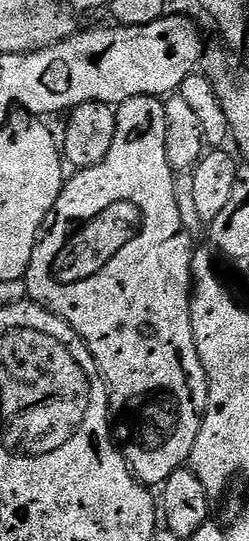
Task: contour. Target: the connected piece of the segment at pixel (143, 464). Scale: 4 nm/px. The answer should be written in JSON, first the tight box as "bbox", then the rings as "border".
{"bbox":[26,96,208,488],"border":[[[134,96],[130,100],[120,103],[115,107],[116,112],[116,131],[114,132],[114,144],[110,144],[110,152],[106,152],[106,160],[99,162],[93,166],[85,166],[77,169],[76,174],[67,179],[62,189],[58,200],[54,204],[54,208],[49,212],[48,219],[44,221],[44,227],[40,230],[39,236],[36,238],[36,247],[30,256],[30,264],[28,265],[28,273],[26,275],[26,294],[31,301],[37,306],[42,306],[46,310],[51,310],[53,314],[57,314],[59,318],[69,322],[74,328],[74,332],[80,339],[87,344],[88,351],[94,356],[96,366],[100,370],[100,374],[104,378],[104,383],[108,385],[108,405],[111,413],[114,415],[115,425],[118,427],[118,434],[121,439],[125,438],[128,443],[123,443],[124,459],[128,461],[128,466],[132,473],[140,482],[144,483],[149,488],[163,487],[164,481],[175,472],[181,469],[191,459],[192,449],[194,448],[194,440],[198,440],[198,428],[202,428],[202,420],[204,419],[204,410],[208,406],[208,373],[202,368],[202,360],[196,351],[194,344],[194,332],[192,331],[192,256],[194,253],[194,245],[192,246],[192,238],[184,231],[184,218],[180,215],[180,202],[176,199],[176,178],[177,175],[172,169],[170,160],[166,156],[166,128],[168,121],[166,120],[166,108],[164,102],[160,98],[151,98],[150,96]]]}

